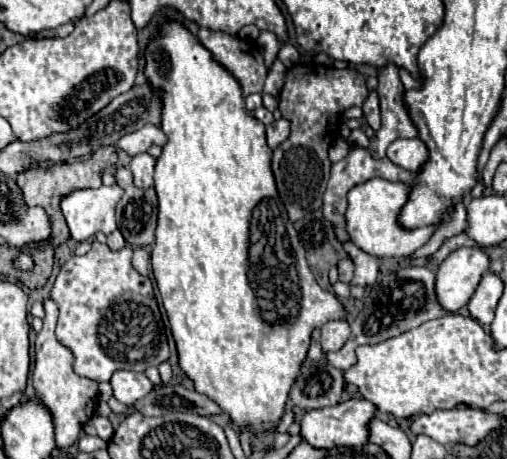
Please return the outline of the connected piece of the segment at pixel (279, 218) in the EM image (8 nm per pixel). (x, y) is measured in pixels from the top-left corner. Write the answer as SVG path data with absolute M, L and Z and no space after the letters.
M165 22L161 28L161 34L157 34L145 52L145 76L147 80L161 88L165 92L163 96L163 112L161 112L161 130L167 134L167 144L163 146L161 156L157 158L155 166L155 190L159 198L159 222L157 222L157 242L151 252L151 264L153 264L153 276L163 300L163 306L169 316L173 340L177 346L177 358L179 358L179 368L183 374L195 384L195 390L209 396L221 410L227 414L239 428L241 432L249 434L261 434L265 430L275 430L277 424L285 416L285 404L289 400L291 386L295 384L301 364L305 362L307 350L309 350L309 340L311 332L317 326L323 326L329 320L341 320L345 318L345 310L335 298L335 294L323 290L313 274L309 272L307 260L305 260L305 250L299 242L299 236L293 228L293 224L287 218L287 210L277 194L273 172L271 172L271 150L265 144L265 126L257 120L253 120L241 98L241 86L237 80L223 70L211 56L209 50L205 50L199 40L189 34L179 22Z

